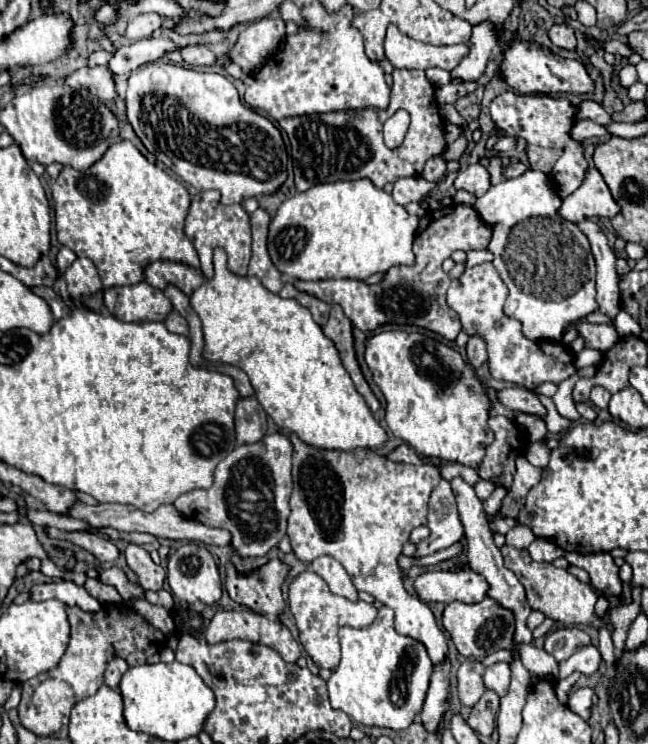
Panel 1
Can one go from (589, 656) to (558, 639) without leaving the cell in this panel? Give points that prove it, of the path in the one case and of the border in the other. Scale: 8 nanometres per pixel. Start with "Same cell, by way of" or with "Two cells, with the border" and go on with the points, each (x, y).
Two cells, with the border (558, 663), (564, 662), (575, 654), (579, 648), (588, 646), (591, 642)

